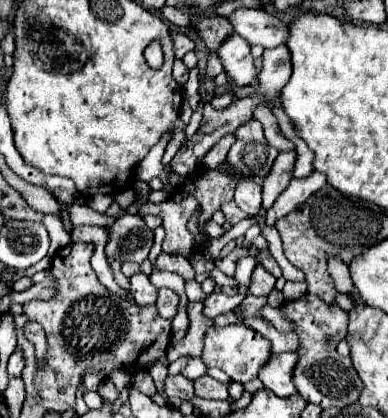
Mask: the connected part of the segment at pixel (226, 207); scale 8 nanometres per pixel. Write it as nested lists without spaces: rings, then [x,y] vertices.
[[[234,200],[224,203],[221,207],[221,211],[232,226],[249,217],[249,215],[247,215],[237,206]]]

